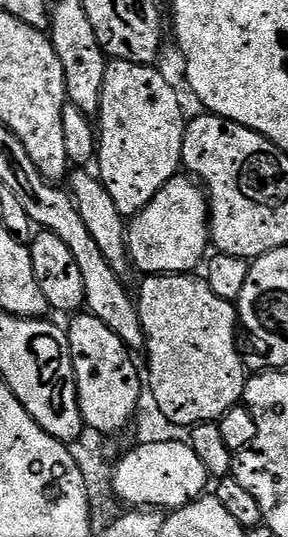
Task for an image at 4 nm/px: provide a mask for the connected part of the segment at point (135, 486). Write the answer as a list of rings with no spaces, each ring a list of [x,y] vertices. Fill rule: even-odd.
[[[178,440],[168,443],[137,444],[118,463],[111,474],[111,490],[119,502],[126,502],[130,507],[158,508],[171,511],[186,506],[191,501],[205,494],[207,483],[210,483],[208,472],[202,459],[195,454],[189,442]]]

